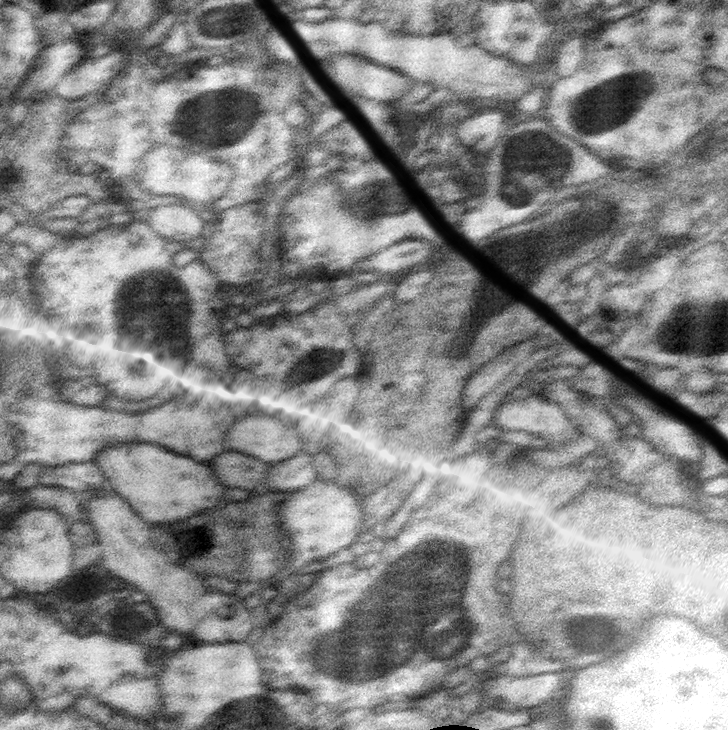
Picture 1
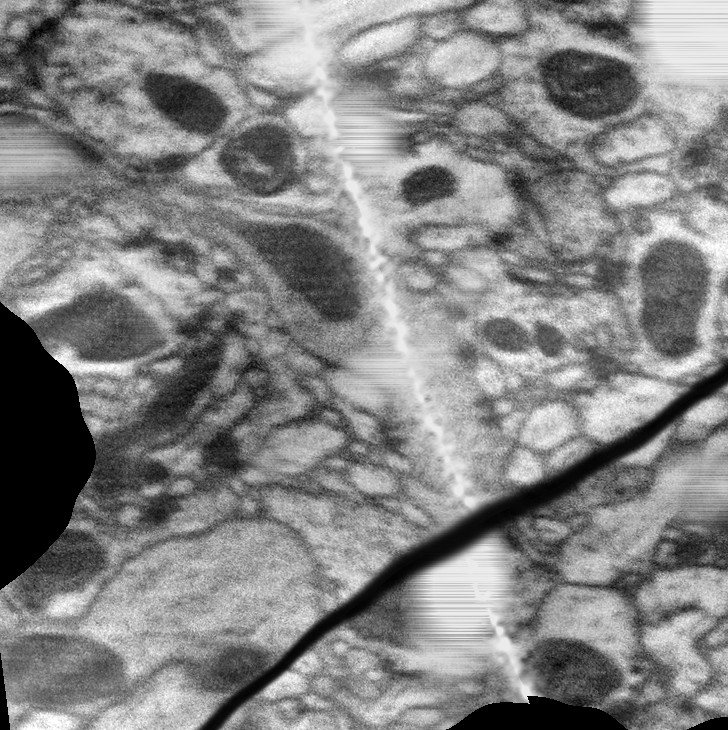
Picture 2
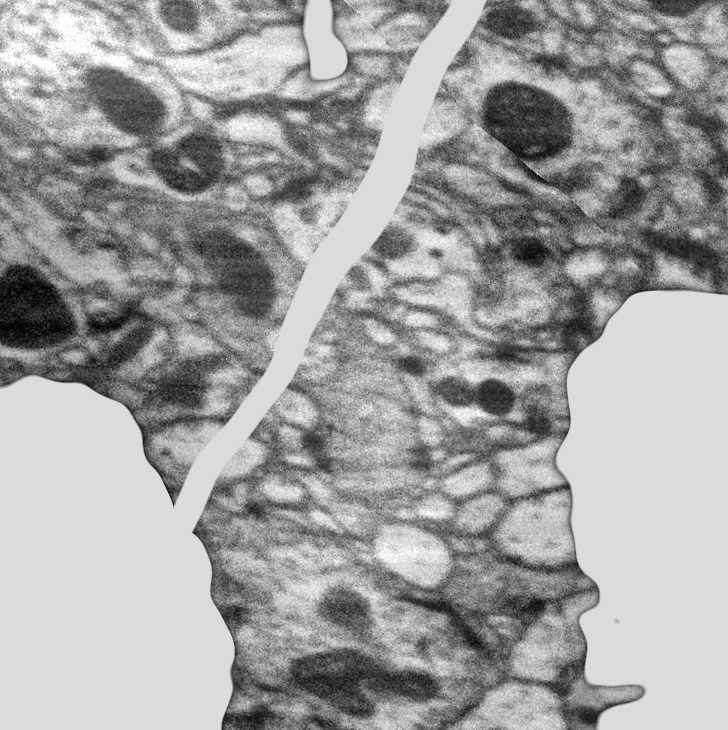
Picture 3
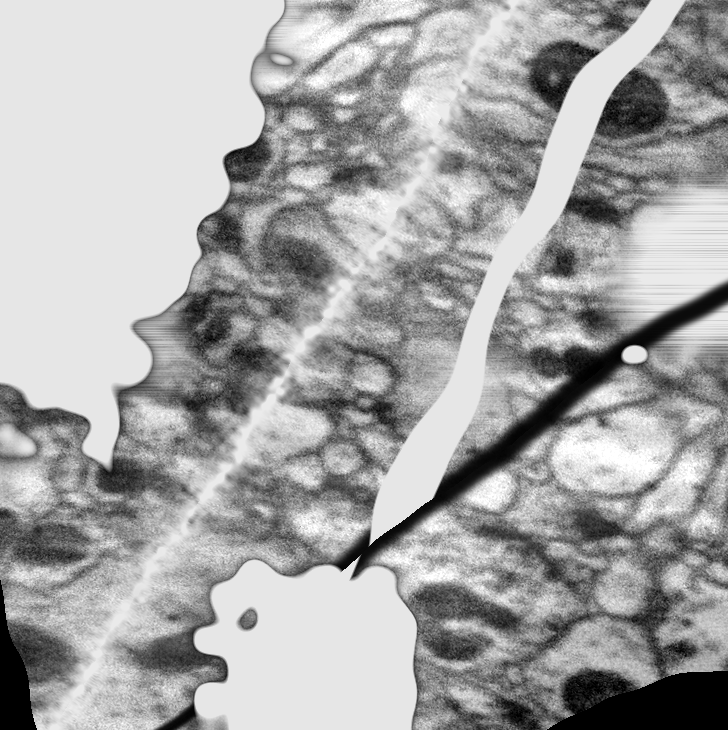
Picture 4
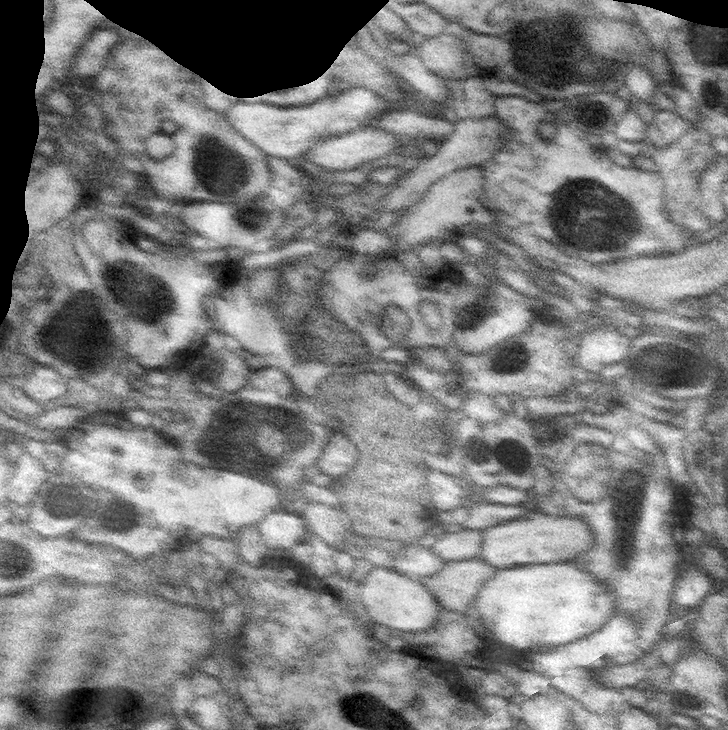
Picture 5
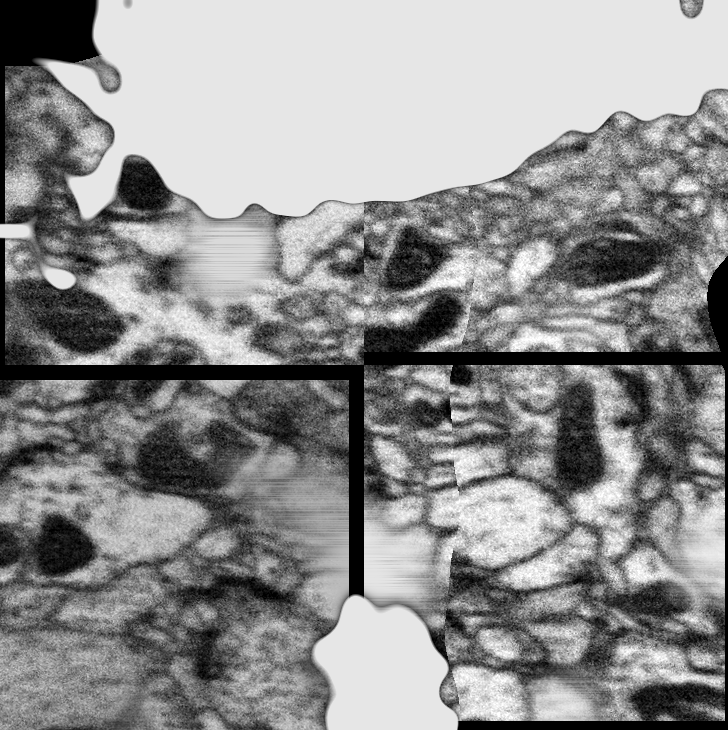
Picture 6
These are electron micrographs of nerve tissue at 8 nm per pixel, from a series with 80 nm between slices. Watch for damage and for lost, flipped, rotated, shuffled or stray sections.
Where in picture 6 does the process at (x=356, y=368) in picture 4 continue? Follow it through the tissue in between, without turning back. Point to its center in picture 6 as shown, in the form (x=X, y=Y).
(x=285, y=458)

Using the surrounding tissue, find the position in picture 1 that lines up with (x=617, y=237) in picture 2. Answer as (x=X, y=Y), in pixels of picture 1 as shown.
(x=203, y=272)

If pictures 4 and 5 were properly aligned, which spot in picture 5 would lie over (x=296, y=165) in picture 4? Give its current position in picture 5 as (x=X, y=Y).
(x=306, y=229)

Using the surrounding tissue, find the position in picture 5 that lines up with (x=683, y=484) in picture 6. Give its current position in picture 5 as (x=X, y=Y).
(x=720, y=597)

